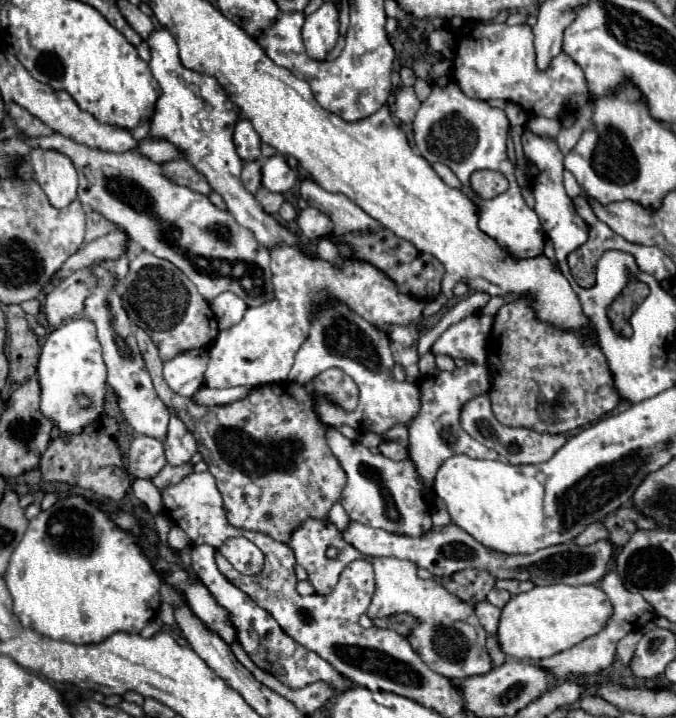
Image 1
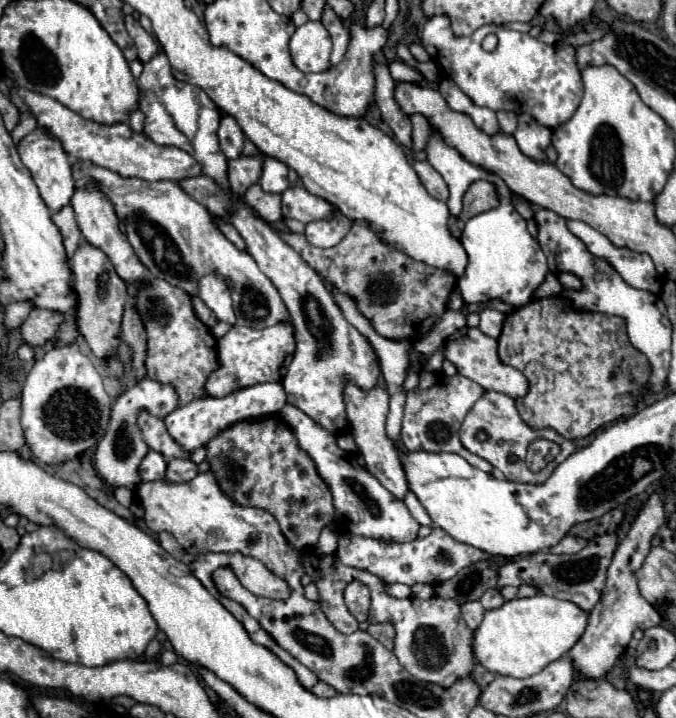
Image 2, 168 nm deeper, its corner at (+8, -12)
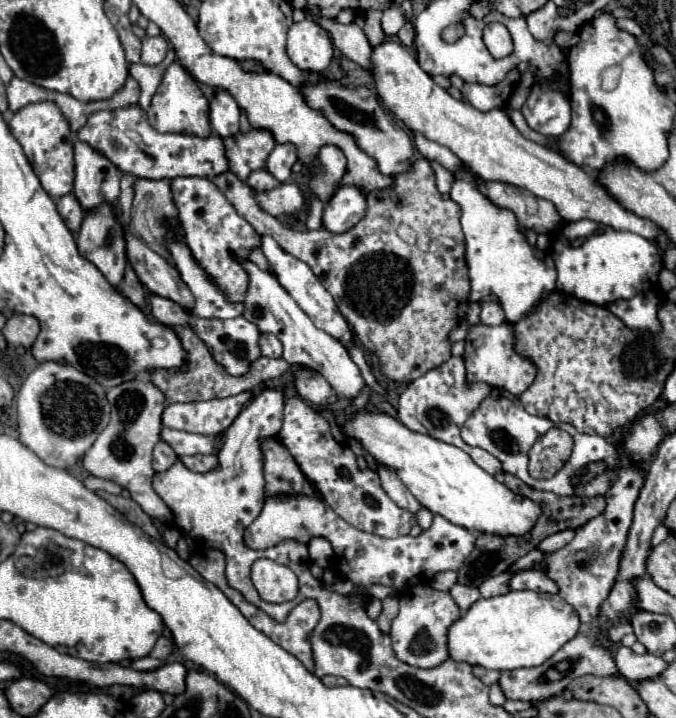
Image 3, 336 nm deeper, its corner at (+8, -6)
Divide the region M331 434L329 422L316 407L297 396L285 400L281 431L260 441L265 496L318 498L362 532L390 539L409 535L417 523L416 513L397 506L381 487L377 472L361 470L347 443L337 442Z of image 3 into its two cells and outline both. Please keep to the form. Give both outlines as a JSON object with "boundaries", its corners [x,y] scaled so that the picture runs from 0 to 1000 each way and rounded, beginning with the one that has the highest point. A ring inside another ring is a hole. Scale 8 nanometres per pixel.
{"boundaries":[[[[439,552],[420,558],[420,581],[416,600],[410,603],[411,613],[425,623],[467,682],[475,685],[479,699],[500,720],[536,741],[577,751],[605,745],[617,728],[615,714],[587,705],[564,678],[558,657],[546,652],[534,655],[528,636],[513,617],[499,616],[490,604],[487,588],[467,567],[460,568],[457,561]]],[[[411,609],[385,614],[393,692],[464,692],[479,698],[475,685],[448,660],[436,638]]]]}

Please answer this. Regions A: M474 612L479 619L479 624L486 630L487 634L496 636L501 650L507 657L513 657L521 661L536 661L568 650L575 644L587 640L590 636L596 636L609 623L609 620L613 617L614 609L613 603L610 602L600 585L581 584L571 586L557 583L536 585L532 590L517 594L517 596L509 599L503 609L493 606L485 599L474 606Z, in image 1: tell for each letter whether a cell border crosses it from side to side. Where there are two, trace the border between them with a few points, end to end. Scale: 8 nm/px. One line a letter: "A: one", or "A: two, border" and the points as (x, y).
A: two, border (501, 609), (498, 622), (496, 635)

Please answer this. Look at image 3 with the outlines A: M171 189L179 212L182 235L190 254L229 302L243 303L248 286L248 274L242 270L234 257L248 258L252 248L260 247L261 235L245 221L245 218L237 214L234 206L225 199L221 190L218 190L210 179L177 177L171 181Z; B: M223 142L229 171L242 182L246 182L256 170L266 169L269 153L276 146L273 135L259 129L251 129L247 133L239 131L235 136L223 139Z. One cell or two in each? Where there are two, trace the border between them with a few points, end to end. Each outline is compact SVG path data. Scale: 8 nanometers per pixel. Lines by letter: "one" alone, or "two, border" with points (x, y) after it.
A: one
B: one

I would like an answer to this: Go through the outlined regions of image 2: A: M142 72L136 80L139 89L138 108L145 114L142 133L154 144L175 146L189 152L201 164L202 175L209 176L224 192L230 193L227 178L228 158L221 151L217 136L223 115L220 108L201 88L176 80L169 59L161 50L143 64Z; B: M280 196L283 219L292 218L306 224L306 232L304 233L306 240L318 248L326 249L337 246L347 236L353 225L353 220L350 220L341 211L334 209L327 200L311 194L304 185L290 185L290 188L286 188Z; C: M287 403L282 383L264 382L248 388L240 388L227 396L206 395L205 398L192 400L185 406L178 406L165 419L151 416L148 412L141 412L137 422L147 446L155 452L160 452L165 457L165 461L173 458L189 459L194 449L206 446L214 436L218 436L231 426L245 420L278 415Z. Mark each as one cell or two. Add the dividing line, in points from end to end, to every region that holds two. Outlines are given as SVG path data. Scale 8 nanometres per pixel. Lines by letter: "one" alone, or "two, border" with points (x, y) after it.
A: one
B: two, border (334, 209), (328, 216), (315, 219), (306, 225)
C: two, border (163, 419), (162, 422), (166, 427), (166, 431), (190, 452)

